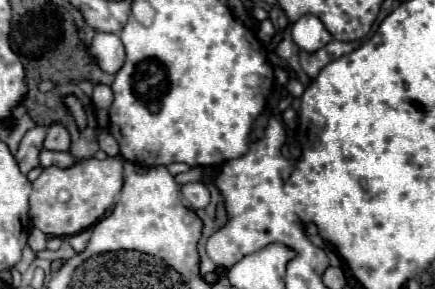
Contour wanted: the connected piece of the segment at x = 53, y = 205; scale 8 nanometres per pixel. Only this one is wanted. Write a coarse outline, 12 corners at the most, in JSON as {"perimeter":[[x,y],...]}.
{"perimeter":[[123,158],[43,168],[29,218],[71,236],[111,208]]}

